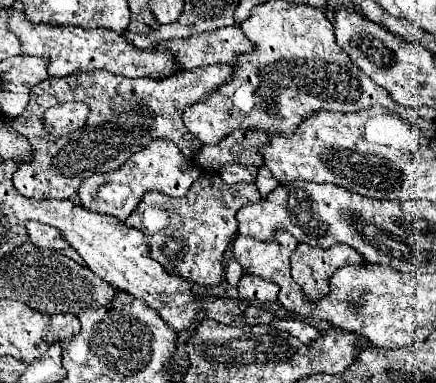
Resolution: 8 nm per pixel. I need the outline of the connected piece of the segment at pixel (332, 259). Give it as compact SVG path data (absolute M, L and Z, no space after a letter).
M298 244L290 258L292 278L312 300L320 300L320 296L328 292L328 278L336 268L362 262L364 258L344 244L334 244L326 250L310 244Z

